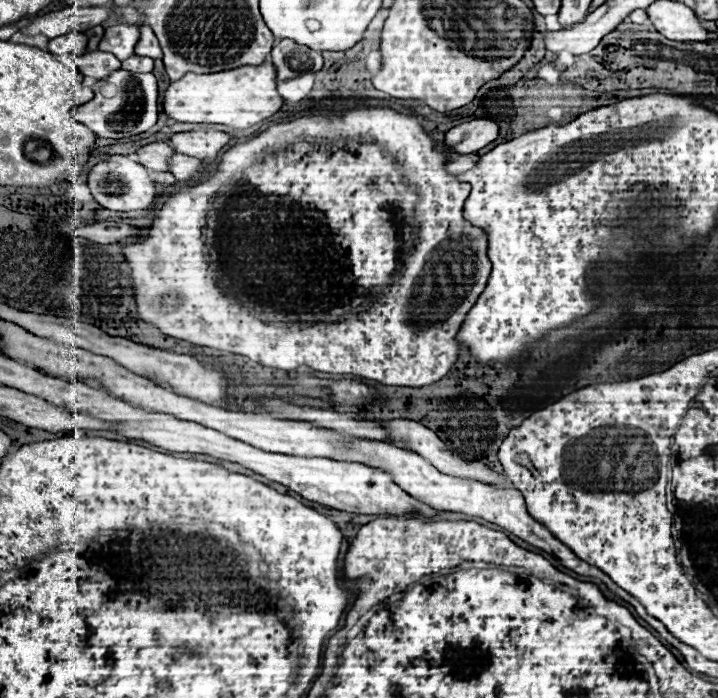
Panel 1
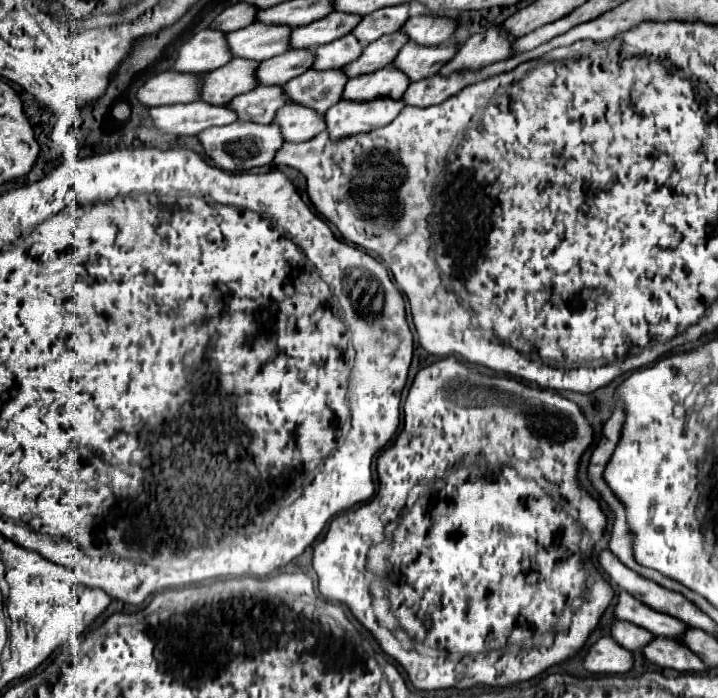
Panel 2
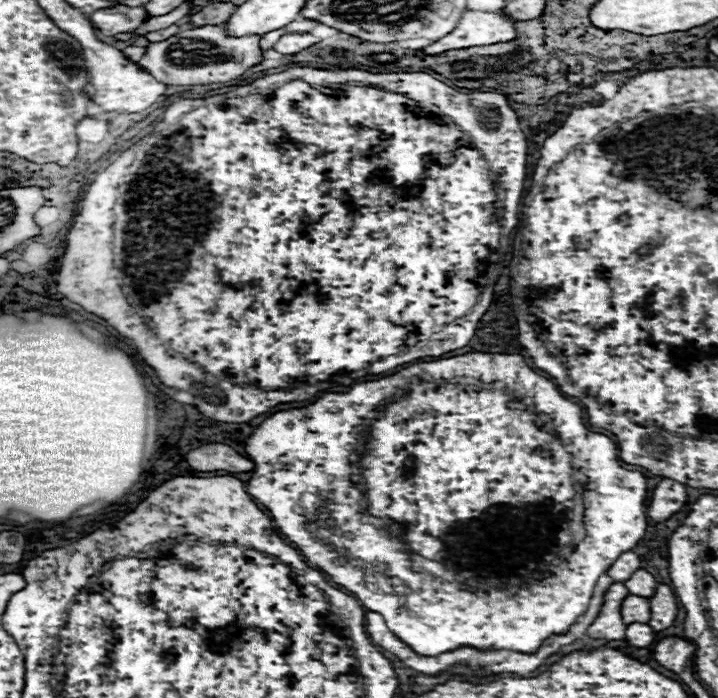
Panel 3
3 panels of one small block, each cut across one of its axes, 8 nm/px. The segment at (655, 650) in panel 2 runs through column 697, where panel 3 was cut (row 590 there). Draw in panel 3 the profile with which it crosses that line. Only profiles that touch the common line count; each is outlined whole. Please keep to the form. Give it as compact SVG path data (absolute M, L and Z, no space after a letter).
M658 584L654 596L650 598L650 626L660 632L668 626L672 626L676 618L678 606L676 606L676 596L666 584Z

